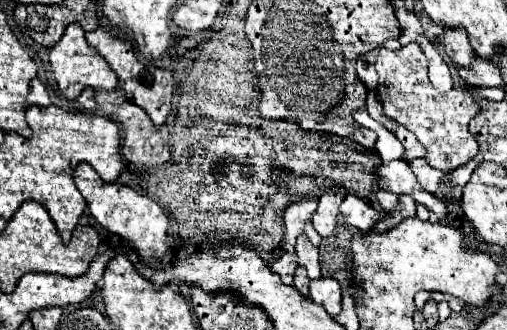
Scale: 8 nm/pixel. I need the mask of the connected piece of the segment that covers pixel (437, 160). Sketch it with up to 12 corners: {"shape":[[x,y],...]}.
{"shape":[[417,43],[379,49],[385,115],[449,173],[477,155],[480,98],[437,93]]}

